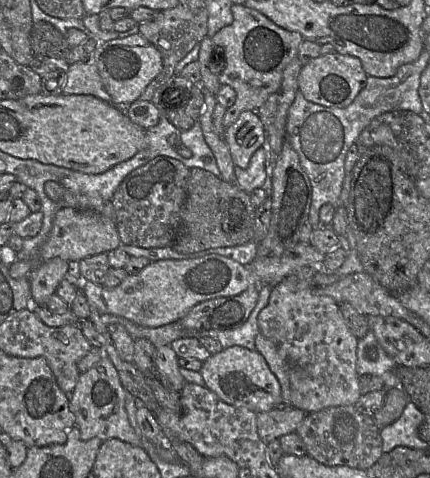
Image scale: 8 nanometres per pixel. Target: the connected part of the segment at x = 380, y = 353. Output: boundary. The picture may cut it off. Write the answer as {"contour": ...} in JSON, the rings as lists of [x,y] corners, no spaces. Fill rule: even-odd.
{"contour":[[[369,330],[363,338],[358,339],[356,371],[359,376],[364,374],[380,376],[386,388],[401,386],[396,374],[398,363],[389,356],[378,343],[374,333]],[[368,349],[376,349],[376,359],[368,357]]]}

